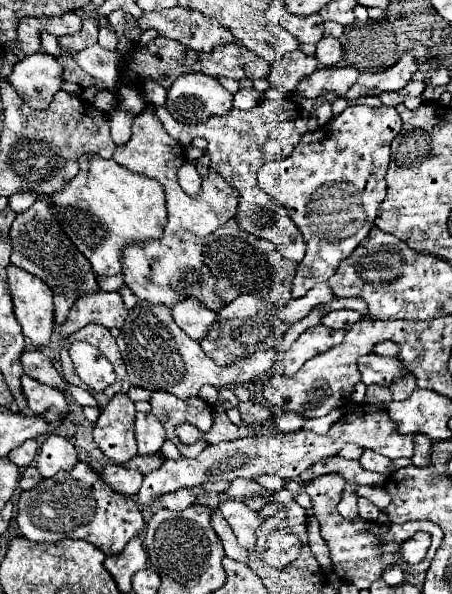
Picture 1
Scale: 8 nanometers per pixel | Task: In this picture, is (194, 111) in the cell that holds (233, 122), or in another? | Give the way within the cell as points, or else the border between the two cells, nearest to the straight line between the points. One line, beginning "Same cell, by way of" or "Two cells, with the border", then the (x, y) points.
Two cells, with the border (164, 106), (169, 111), (169, 114), (171, 114), (171, 116), (177, 122), (188, 125), (202, 124), (207, 122), (209, 118), (227, 115), (234, 107)

